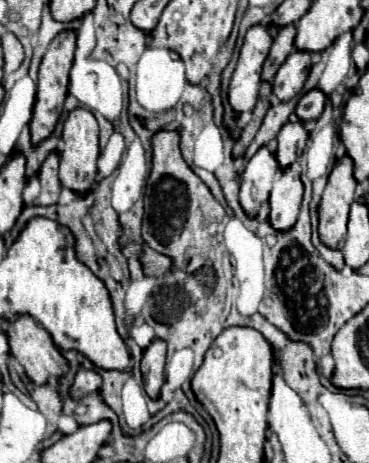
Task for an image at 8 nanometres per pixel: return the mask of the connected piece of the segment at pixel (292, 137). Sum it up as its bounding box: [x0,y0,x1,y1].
[276,120,308,170]

